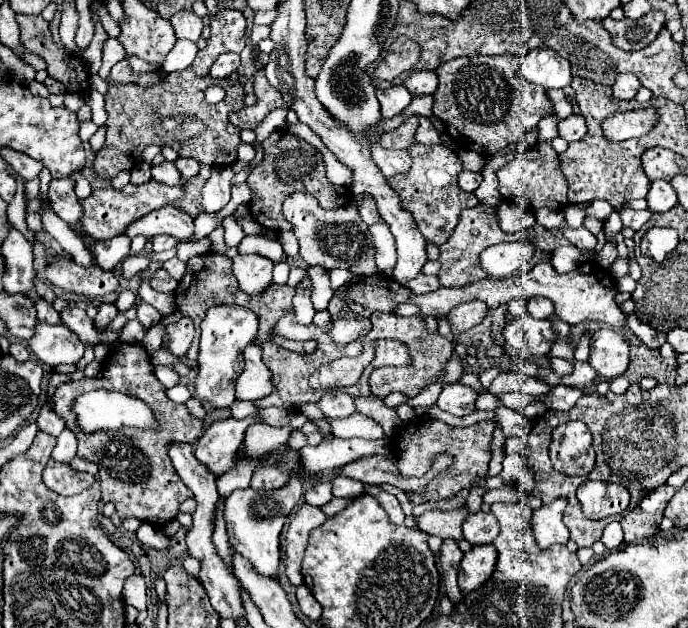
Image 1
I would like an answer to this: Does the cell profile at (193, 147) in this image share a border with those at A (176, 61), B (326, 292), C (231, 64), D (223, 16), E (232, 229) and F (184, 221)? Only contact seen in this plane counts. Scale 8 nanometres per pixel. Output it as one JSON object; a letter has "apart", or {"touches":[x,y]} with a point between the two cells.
{"A":{"touches":[178,70]},"B":"apart","C":{"touches":[217,77]},"D":{"touches":[197,74]},"E":"apart","F":"apart"}

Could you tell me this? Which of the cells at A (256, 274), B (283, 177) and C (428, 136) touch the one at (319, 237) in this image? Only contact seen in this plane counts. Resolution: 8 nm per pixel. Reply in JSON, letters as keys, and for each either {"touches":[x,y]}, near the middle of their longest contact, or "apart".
{"A":"apart","B":{"touches":[314,198]},"C":"apart"}

